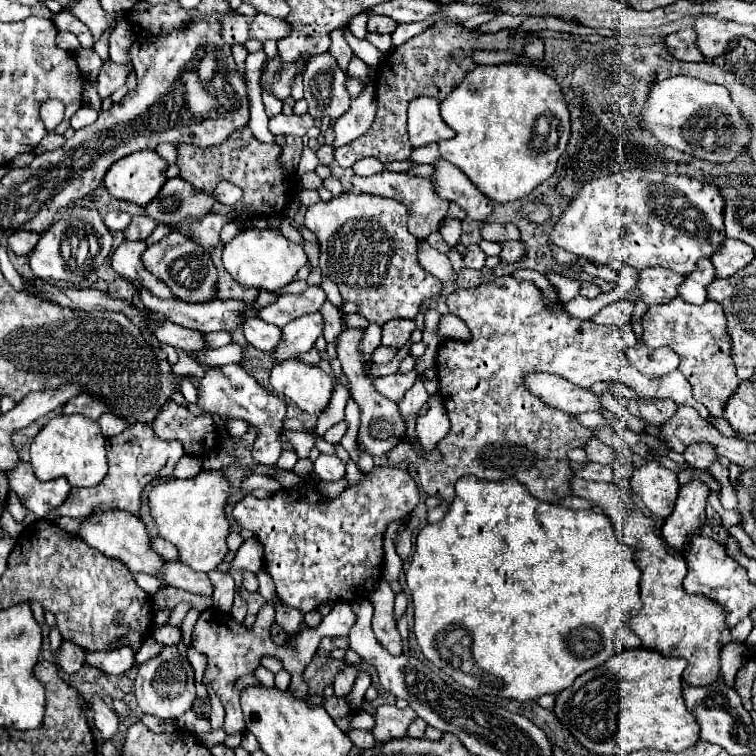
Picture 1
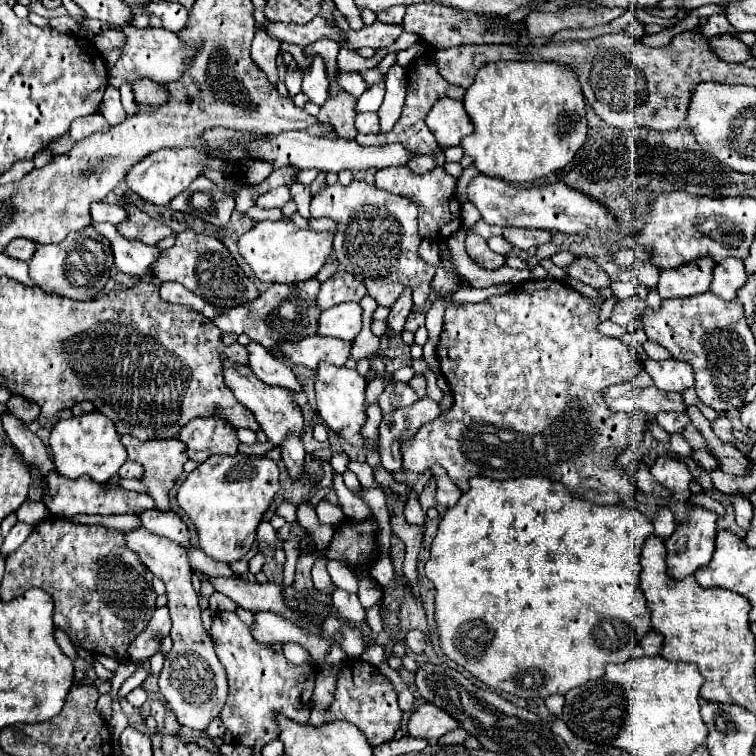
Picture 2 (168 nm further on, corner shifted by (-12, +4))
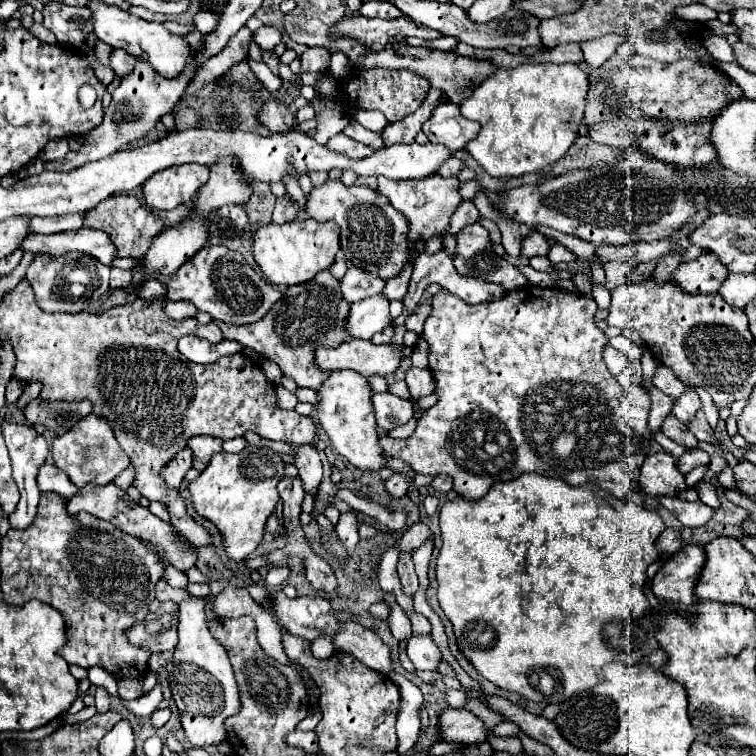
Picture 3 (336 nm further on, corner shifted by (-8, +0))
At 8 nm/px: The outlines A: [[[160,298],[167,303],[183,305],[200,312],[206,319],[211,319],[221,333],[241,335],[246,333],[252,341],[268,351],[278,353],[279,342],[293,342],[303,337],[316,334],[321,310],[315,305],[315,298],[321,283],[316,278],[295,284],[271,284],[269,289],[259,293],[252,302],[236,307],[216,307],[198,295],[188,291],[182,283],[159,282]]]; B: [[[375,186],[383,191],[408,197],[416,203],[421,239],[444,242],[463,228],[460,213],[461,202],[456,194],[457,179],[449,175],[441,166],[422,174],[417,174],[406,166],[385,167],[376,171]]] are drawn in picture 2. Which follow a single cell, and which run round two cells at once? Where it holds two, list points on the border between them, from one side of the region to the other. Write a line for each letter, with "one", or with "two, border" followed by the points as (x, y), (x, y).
A: one
B: one

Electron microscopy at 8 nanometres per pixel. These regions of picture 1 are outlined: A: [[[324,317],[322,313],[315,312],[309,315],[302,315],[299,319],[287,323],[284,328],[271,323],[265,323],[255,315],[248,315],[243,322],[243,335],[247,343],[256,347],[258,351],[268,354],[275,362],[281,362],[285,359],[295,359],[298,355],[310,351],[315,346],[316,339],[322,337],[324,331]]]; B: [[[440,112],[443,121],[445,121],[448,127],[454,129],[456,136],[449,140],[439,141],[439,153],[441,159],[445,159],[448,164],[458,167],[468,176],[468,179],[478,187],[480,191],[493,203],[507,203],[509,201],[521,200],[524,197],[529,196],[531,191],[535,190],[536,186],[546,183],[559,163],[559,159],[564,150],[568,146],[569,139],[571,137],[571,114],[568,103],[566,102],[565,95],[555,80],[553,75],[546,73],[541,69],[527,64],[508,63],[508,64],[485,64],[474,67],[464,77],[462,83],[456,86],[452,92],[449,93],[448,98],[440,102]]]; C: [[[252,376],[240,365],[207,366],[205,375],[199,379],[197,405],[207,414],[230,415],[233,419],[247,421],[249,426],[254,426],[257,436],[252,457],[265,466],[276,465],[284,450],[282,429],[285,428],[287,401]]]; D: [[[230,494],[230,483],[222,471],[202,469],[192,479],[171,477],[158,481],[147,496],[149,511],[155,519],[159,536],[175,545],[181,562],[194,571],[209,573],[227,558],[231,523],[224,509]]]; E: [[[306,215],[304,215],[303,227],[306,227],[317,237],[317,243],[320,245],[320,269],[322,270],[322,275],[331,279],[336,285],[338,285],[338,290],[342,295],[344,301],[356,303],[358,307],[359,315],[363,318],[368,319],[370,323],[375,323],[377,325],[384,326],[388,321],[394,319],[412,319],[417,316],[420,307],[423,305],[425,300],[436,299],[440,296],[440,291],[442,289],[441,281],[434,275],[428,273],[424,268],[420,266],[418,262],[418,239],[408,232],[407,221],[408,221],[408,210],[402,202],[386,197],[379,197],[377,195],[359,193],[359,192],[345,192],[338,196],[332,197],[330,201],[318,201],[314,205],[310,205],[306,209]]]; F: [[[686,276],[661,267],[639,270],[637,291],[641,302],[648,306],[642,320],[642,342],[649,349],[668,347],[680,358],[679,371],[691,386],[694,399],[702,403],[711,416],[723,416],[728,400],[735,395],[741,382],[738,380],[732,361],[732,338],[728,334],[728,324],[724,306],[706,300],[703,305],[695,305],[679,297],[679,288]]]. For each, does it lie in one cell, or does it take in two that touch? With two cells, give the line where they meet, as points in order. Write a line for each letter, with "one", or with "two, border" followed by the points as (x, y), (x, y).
A: two, border (282, 328), (281, 343), (271, 355)
B: one
C: one
D: one
E: one
F: two, border (678, 296), (676, 295), (668, 302), (648, 306)

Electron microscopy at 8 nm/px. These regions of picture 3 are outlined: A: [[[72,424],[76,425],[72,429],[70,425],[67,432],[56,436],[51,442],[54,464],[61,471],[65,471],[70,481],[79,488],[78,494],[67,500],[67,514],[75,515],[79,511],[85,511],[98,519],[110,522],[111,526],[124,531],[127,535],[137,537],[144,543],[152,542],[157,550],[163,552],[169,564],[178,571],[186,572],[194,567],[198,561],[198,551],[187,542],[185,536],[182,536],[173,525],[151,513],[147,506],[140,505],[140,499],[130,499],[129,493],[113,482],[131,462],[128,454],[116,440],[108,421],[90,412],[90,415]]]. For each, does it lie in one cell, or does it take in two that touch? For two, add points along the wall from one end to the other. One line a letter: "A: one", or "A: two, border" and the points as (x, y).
A: two, border (113, 482), (105, 485), (89, 483), (79, 488)

